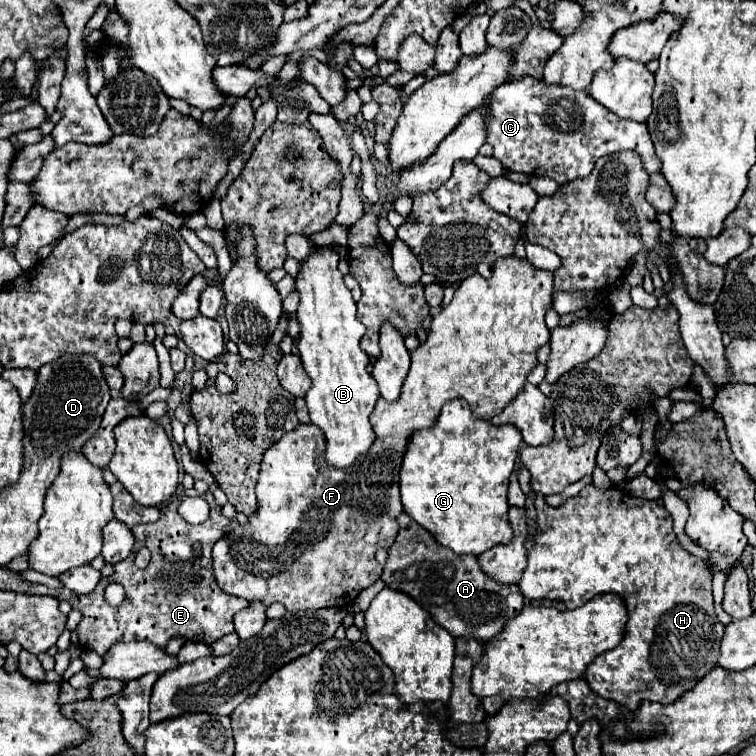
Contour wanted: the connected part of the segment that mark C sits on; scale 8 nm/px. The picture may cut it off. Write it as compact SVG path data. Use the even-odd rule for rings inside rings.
M530 75L502 83L490 95L484 123L486 143L492 145L494 157L508 171L550 177L564 185L578 177L588 177L600 157L632 149L642 155L648 173L660 173L662 163L658 163L658 157L654 155L646 123L616 117L612 111L598 105L586 91L550 87Z

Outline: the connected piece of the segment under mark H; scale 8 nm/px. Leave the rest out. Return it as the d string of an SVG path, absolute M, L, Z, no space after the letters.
M588 483L562 507L550 507L542 495L536 495L534 505L538 511L536 547L528 551L528 567L518 581L522 595L528 599L562 601L568 609L576 609L594 595L618 593L628 607L630 619L622 643L616 649L598 655L586 671L586 681L592 691L604 699L622 703L628 709L636 709L640 701L672 703L716 667L718 647L726 625L718 621L714 611L712 571L706 567L704 559L690 555L678 543L672 517L664 509L662 499L648 501L632 497L616 487L600 491L594 483Z

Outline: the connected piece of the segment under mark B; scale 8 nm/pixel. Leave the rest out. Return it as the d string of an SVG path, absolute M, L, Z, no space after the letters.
M316 251L302 263L296 277L300 305L296 317L300 321L298 353L306 373L312 379L312 389L306 393L310 419L326 435L324 457L330 467L352 467L358 457L370 451L376 435L370 425L370 415L380 397L376 379L368 373L370 357L360 347L360 337L366 327L356 319L356 303L338 271L338 255L334 251Z

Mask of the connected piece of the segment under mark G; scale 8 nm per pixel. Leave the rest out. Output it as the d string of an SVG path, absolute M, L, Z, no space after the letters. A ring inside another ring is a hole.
M457 399L455 407L442 407L434 427L408 439L400 467L404 511L454 553L480 555L498 543L508 543L514 533L508 521L508 483L520 441L516 427L496 427L474 417L463 399Z

